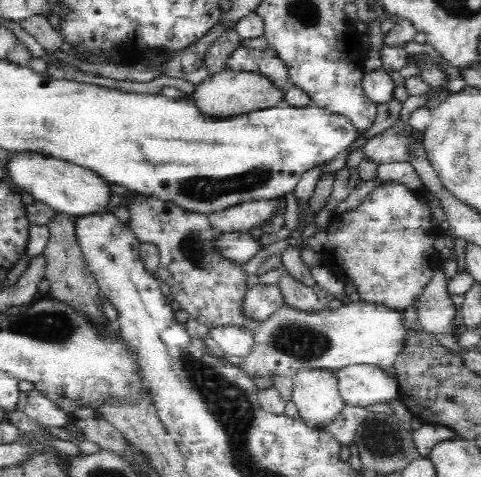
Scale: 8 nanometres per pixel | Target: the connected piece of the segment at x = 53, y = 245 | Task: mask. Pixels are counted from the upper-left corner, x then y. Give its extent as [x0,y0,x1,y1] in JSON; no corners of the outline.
[42,214,121,341]

